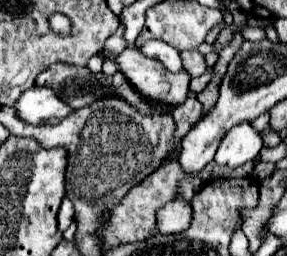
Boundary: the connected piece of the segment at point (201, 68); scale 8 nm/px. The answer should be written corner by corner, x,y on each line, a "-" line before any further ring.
181,52
181,58
185,62
185,70
191,78
195,76
201,76
203,72
209,72
213,74
213,66
205,64
205,56
199,54
199,52

